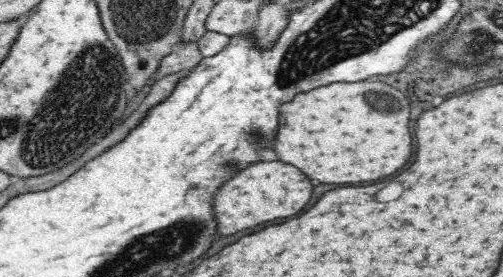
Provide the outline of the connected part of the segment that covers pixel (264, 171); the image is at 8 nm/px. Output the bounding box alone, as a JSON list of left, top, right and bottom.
[213,161,313,235]

